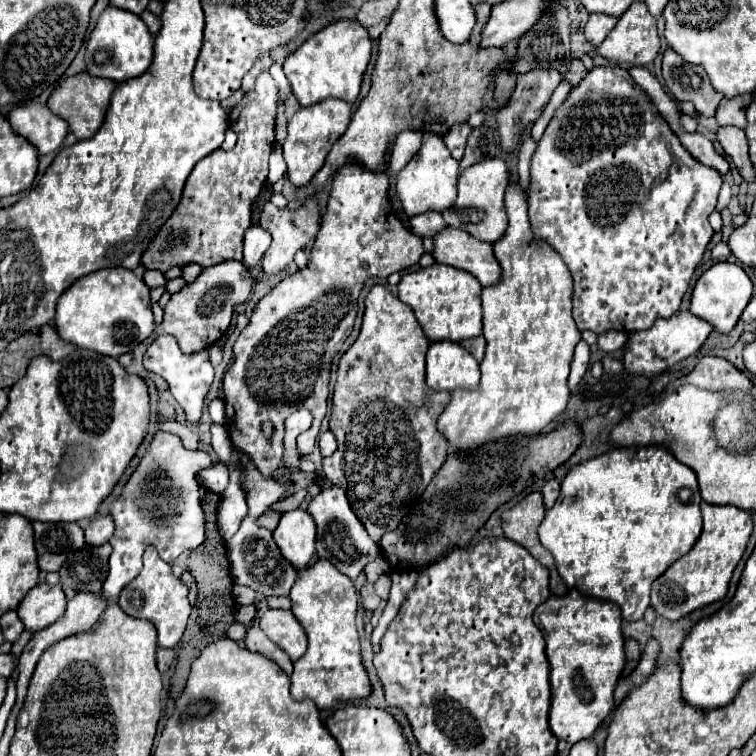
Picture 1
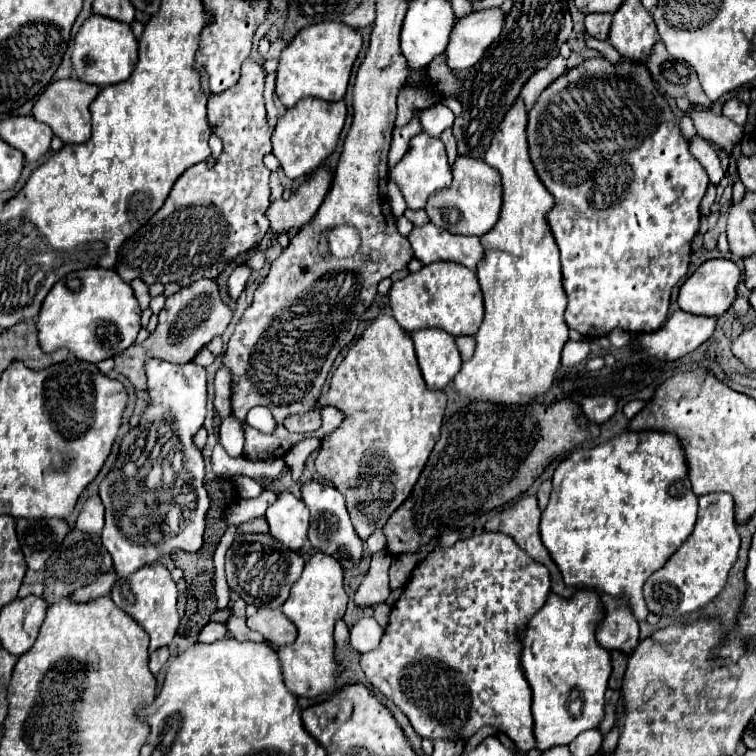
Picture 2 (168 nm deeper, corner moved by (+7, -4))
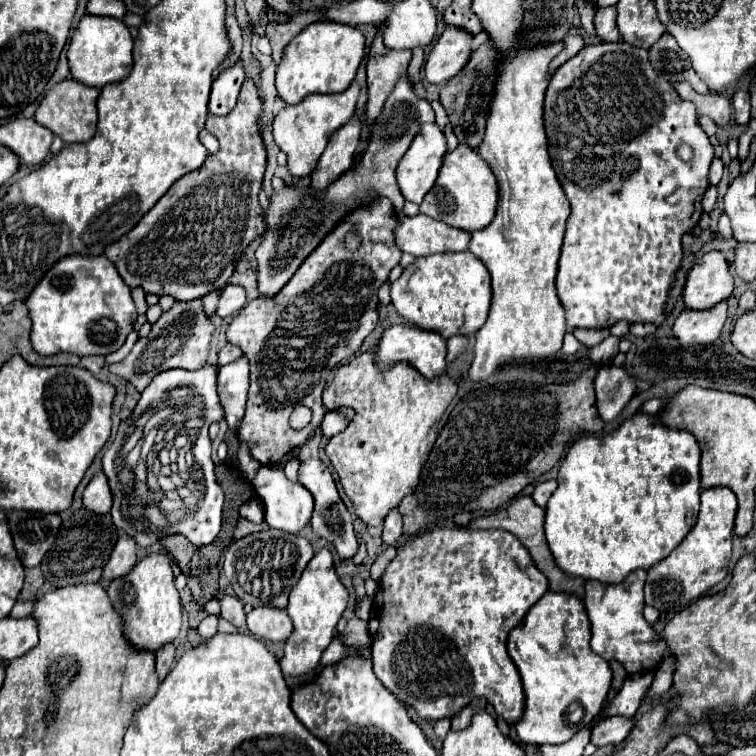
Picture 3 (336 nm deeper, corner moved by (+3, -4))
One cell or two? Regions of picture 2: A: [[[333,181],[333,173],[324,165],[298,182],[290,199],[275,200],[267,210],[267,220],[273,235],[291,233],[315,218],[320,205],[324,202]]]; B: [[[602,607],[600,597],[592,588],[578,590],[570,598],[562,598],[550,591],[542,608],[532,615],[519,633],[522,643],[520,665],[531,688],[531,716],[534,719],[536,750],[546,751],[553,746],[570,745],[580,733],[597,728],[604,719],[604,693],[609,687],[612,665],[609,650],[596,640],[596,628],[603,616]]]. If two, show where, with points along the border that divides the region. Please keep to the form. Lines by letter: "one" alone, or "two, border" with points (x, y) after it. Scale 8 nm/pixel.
A: one
B: one

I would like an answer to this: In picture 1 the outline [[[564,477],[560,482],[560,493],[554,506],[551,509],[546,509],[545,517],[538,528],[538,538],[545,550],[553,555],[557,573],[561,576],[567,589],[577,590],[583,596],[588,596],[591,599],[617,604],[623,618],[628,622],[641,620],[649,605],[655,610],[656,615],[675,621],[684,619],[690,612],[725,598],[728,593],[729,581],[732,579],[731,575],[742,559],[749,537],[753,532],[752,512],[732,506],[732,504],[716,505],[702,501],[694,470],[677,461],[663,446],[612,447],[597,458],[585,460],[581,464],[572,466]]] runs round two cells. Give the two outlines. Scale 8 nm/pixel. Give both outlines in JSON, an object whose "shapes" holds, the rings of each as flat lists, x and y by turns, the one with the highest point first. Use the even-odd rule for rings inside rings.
{"shapes":[[[657,445,630,446,630,447,612,447,605,454,585,460,581,464,572,466,567,471,565,478,560,482,559,496,551,509,546,509,545,517,538,528,538,538,540,544,545,550,553,555,556,564,557,573,565,583,567,589,577,590,583,596,591,599,597,599,605,602,617,604,625,621,639,621,643,618,644,612,650,605,650,591,653,582,672,566,681,556,687,554,693,548,702,532,702,514,699,504,702,502,702,496,699,490,697,475,694,470,677,461,670,452]],[[702,501,699,505,702,532,697,542,653,582,650,591,650,606,656,615,670,621,684,619,690,612,725,598,731,575,742,559,753,532,752,512,732,504,716,505]]]}

